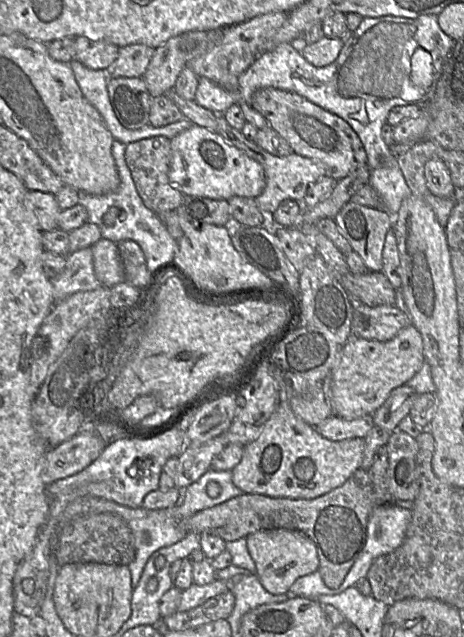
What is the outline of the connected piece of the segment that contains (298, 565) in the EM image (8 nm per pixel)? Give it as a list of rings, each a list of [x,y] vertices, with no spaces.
[[[283,528],[260,530],[247,538],[249,554],[256,564],[256,575],[270,593],[286,594],[300,577],[318,570],[319,558],[314,542],[304,533]]]

